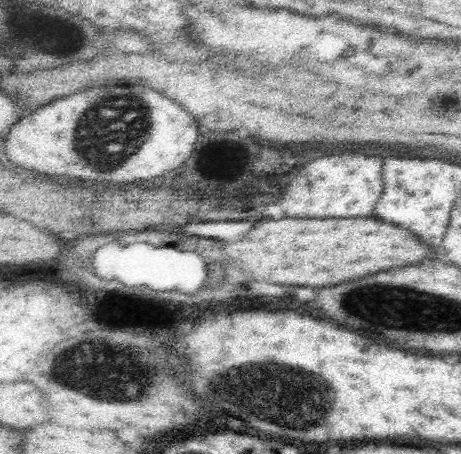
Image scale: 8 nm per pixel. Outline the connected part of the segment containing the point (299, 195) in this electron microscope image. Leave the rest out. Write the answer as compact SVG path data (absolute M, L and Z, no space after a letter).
M342 154L342 156L326 156L306 164L298 176L292 179L288 188L282 192L278 206L288 218L360 218L370 216L376 198L380 196L380 170L382 158L378 158L378 166L372 166L372 158L360 154Z

